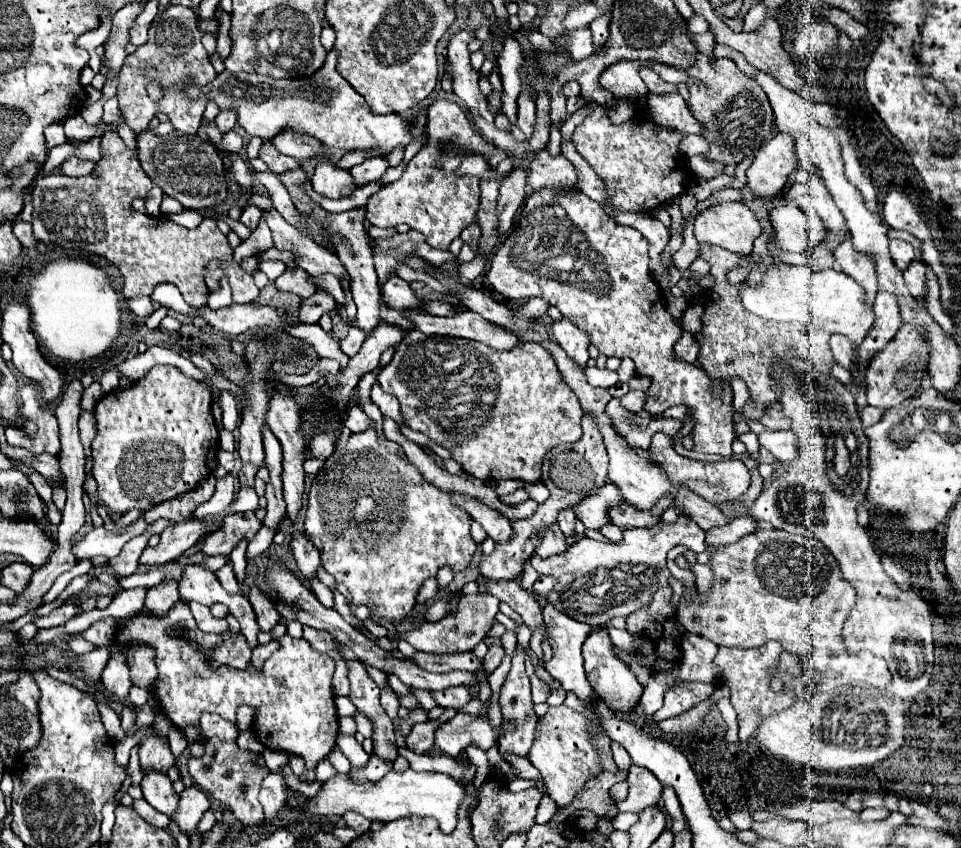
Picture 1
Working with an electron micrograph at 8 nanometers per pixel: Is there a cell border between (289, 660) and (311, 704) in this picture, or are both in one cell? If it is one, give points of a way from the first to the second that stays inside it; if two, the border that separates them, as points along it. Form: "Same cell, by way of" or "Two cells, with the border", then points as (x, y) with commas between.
Same cell, by way of (304, 680)

